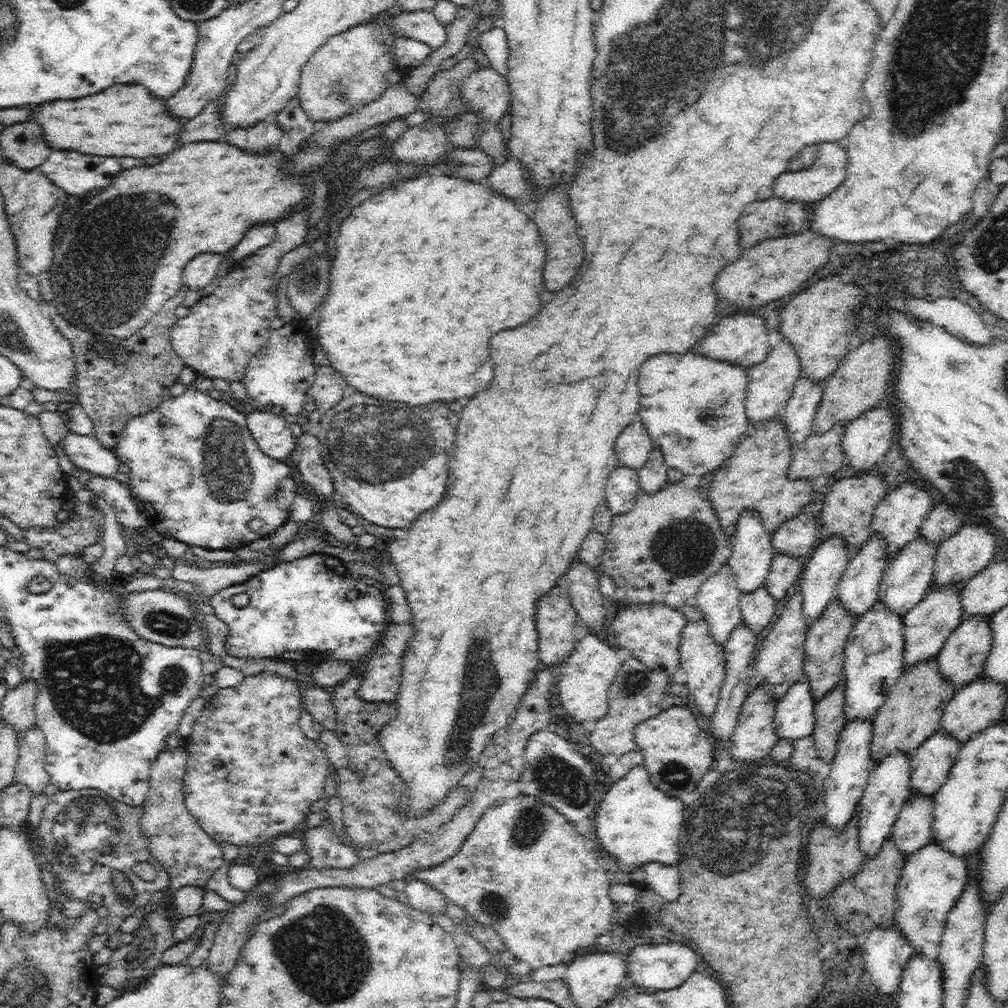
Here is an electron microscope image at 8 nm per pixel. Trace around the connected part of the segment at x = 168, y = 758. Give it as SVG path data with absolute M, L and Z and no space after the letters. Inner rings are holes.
M185 745L160 751L150 766L149 792L144 802L141 819L144 835L148 835L152 856L169 874L166 895L172 896L183 886L204 887L214 872L224 864L224 852L198 824L185 808L183 779L185 778L187 752Z

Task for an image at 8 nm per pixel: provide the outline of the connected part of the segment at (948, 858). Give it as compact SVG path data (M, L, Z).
M936 840L926 844L921 850L908 854L900 880L897 884L898 903L897 927L906 934L912 948L936 959L940 951L940 940L952 906L960 898L968 879L968 866L964 858L946 851Z

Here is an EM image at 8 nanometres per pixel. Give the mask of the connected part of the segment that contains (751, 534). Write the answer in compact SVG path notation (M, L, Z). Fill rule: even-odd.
M742 510L740 518L737 518L736 530L732 535L733 549L727 565L734 573L738 589L743 594L756 591L766 583L768 573L775 555L772 546L773 533L763 525L763 519L759 517L758 510Z

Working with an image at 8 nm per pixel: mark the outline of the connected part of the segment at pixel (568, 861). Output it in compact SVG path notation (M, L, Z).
M520 794L499 806L489 807L460 851L446 862L413 871L406 880L420 880L434 887L478 924L491 926L507 948L509 960L525 960L536 970L565 962L576 950L592 946L602 932L610 930L616 902L610 900L610 884L606 874L596 870L596 864L596 854L586 850L586 839L576 832L573 823L536 796Z

